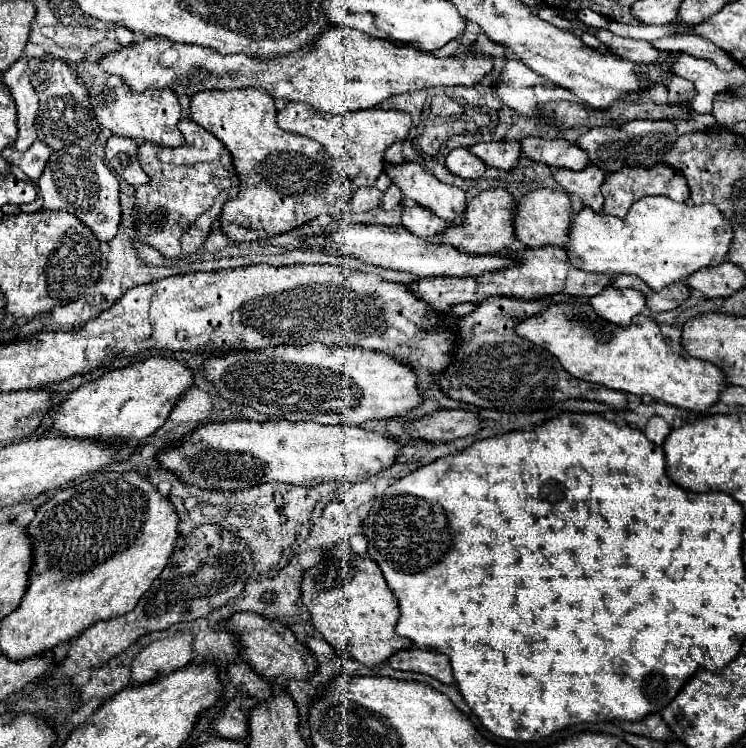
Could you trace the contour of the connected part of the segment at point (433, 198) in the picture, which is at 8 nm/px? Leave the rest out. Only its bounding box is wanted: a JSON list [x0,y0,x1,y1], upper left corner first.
[386,163,466,225]

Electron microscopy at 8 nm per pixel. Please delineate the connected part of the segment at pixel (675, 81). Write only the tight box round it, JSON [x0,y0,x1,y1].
[668,75,696,103]

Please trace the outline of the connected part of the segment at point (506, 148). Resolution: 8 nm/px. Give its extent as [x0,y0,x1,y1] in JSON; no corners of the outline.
[468,141,520,171]

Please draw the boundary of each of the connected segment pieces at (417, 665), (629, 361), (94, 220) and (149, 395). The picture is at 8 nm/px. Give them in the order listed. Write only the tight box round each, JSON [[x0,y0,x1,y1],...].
[[388,649,454,685],[516,303,728,411],[38,147,120,243],[52,357,194,443]]

